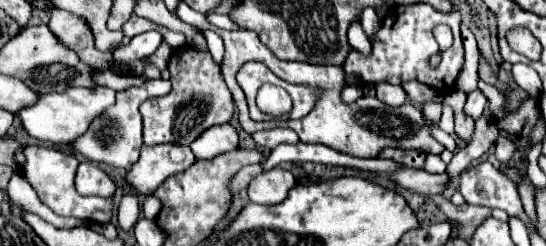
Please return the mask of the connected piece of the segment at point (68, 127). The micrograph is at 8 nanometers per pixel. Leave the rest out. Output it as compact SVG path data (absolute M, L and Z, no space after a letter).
M70 87L64 93L48 93L40 97L36 107L28 107L28 111L20 111L22 125L26 133L38 141L50 143L74 143L80 135L84 135L94 119L98 119L110 105L116 103L116 91L108 87Z

